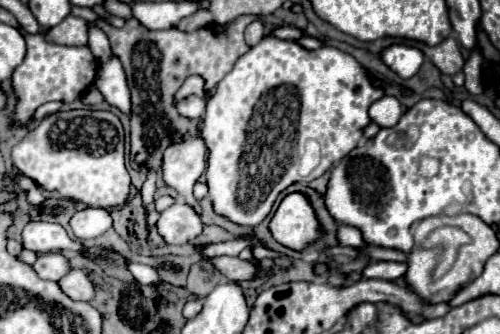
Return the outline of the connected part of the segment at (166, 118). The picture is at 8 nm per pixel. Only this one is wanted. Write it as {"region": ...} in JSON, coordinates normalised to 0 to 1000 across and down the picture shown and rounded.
{"region":[[[476,51],[464,63],[460,93],[448,105],[432,105],[424,87],[364,99],[352,81],[336,93],[296,93],[272,57],[252,63],[244,87],[224,87],[228,99],[212,99],[224,165],[244,183],[256,231],[256,260],[264,272],[260,458],[272,494],[296,500],[304,512],[324,506],[324,452],[332,452],[340,428],[356,428],[356,416],[376,404],[384,380],[384,356],[356,338],[356,308],[348,302],[352,272],[380,225],[400,225],[408,237],[408,266],[428,266],[432,249],[468,201],[472,177],[500,147],[488,129],[488,87],[508,57],[516,51]]]}

